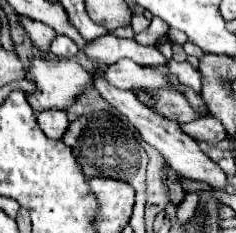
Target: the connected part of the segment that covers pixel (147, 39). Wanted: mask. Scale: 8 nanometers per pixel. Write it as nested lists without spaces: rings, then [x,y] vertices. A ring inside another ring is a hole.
[[[153,18],[153,20],[151,20],[151,26],[149,26],[145,32],[135,34],[135,40],[137,40],[139,44],[153,46],[163,34],[167,34],[167,30],[169,30],[169,26],[167,26],[161,18]]]

